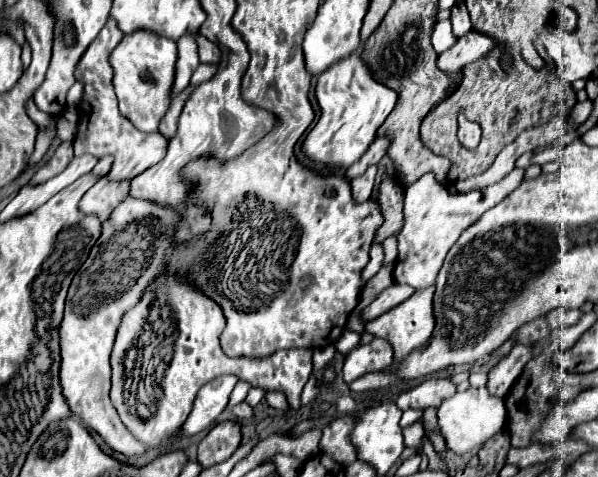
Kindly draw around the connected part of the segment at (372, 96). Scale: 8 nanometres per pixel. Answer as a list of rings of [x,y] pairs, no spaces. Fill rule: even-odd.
[[[361,49],[355,51],[351,59],[343,59],[343,63],[335,63],[335,67],[323,71],[315,85],[321,117],[317,125],[305,135],[301,149],[311,161],[323,163],[327,167],[349,169],[353,163],[357,163],[397,103],[397,93],[371,77],[371,71],[361,61],[359,53]]]

